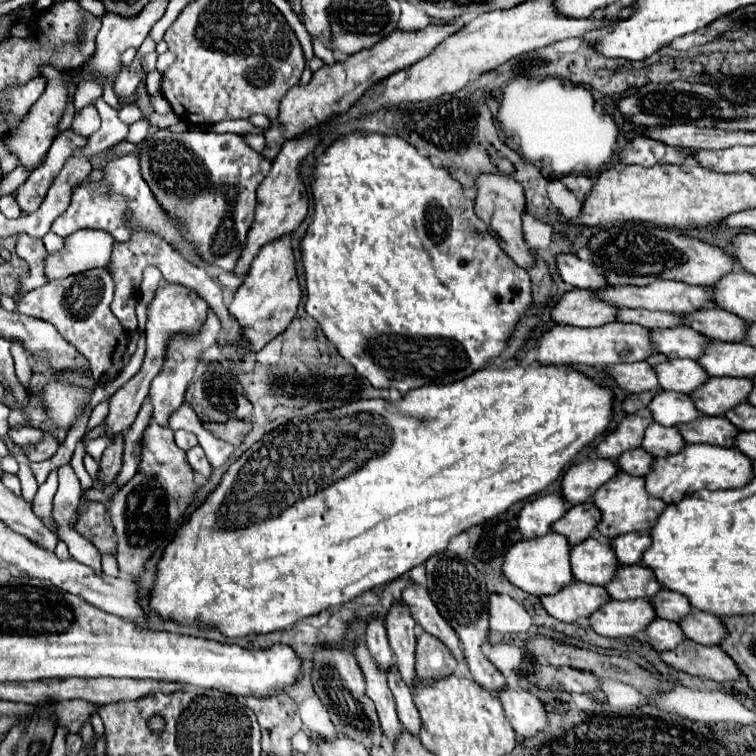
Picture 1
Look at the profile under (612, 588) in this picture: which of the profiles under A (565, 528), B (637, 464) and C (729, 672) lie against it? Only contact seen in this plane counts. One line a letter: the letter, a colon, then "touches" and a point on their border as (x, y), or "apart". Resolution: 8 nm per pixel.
A: apart
B: apart
C: apart

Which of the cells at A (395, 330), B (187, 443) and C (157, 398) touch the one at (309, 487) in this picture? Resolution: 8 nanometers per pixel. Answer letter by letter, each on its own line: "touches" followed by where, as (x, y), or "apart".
A: touches (447, 383)
B: apart
C: apart

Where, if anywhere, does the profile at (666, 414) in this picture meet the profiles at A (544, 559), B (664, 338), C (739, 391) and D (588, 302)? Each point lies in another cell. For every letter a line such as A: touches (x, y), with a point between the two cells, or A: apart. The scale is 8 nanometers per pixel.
A: apart
B: apart
C: touches (694, 403)
D: apart

